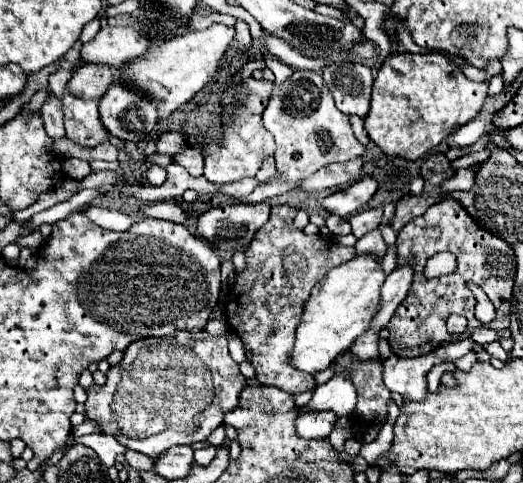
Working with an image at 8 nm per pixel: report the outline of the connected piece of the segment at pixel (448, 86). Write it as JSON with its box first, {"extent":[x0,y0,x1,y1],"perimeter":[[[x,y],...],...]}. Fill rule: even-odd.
{"extent":[364,53,488,161],"perimeter":[[[414,53],[390,54],[374,81],[372,89],[372,107],[370,113],[364,119],[364,127],[370,135],[370,139],[386,153],[386,155],[398,155],[410,161],[416,161],[424,157],[432,147],[436,147],[444,137],[448,137],[452,131],[462,127],[464,123],[472,121],[478,111],[482,109],[482,103],[488,95],[488,83],[474,83],[464,73],[462,67],[448,59],[446,53],[426,53],[426,55],[414,55]]]}

